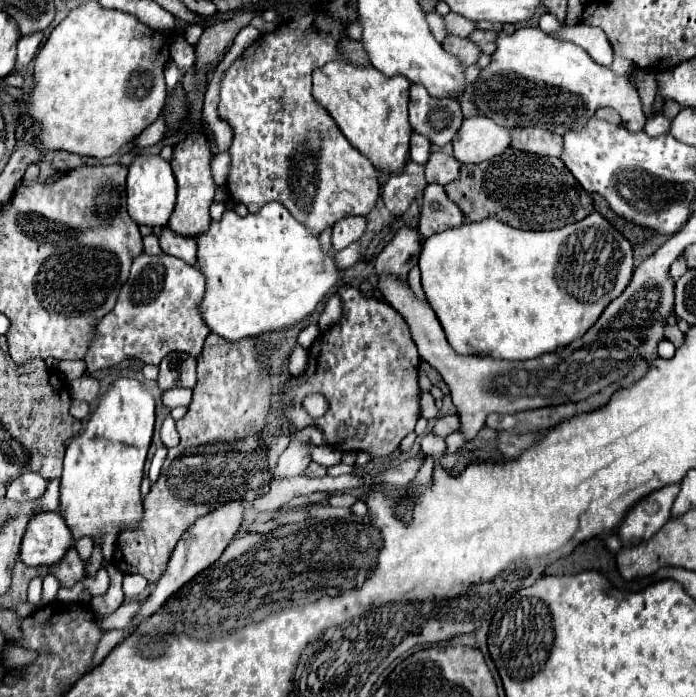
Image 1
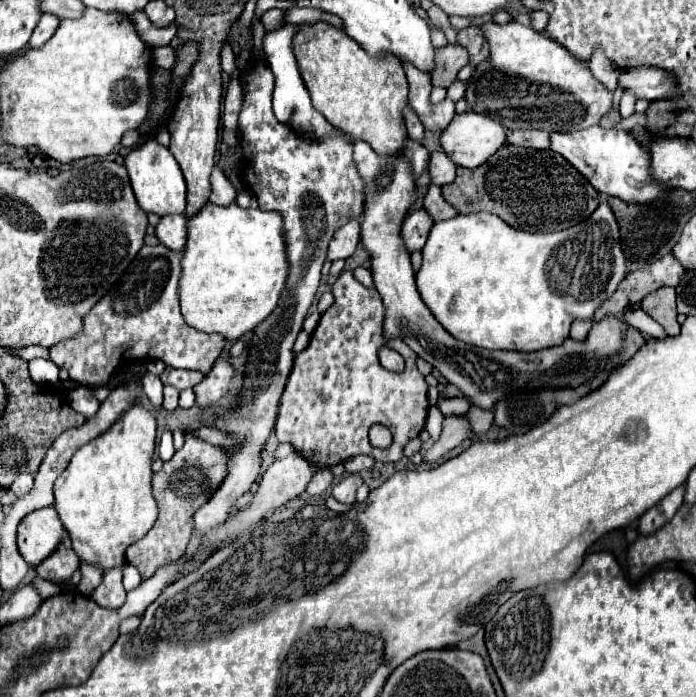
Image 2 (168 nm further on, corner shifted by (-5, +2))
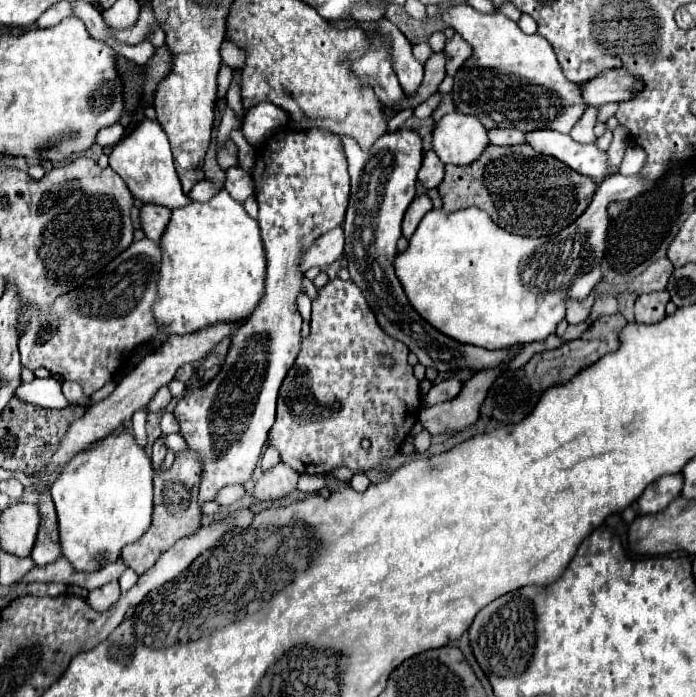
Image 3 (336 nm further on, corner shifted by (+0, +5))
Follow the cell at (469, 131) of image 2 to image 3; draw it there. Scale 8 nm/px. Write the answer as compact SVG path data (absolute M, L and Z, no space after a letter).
M446 114L432 132L432 146L444 164L466 166L488 146L488 130L474 116Z

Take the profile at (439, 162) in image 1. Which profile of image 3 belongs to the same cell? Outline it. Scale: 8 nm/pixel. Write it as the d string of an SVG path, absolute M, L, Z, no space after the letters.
M428 150L422 162L422 168L418 172L418 180L426 188L436 188L442 182L442 178L444 178L444 164L440 162L434 150Z

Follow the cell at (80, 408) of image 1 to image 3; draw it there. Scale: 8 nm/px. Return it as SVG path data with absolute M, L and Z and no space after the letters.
M62 382L62 394L68 398L70 404L76 404L76 402L80 402L80 400L90 400L90 398L82 392L82 388L78 386L78 382Z

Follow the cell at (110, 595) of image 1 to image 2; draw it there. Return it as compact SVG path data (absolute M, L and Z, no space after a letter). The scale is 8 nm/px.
M123 567L107 569L103 575L103 581L99 587L91 593L91 599L95 599L97 605L107 609L117 609L125 601L125 589L123 589Z

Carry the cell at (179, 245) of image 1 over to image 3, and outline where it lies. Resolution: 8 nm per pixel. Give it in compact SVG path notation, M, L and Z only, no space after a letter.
M144 204L140 208L140 224L146 234L146 238L158 242L166 230L166 224L170 220L170 210L166 206L158 204Z

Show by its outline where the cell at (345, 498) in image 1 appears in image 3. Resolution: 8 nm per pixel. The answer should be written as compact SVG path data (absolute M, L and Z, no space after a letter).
M302 474L302 476L300 476L298 490L312 494L312 492L316 492L318 488L332 488L332 486L330 486L330 484L326 484L322 476L306 476L306 474Z

